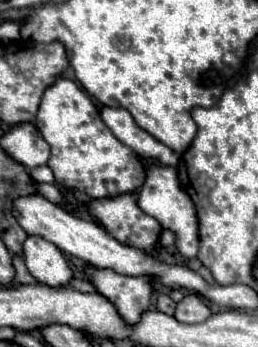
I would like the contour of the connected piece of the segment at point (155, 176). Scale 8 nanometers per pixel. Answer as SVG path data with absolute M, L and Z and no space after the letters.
M148 167L148 175L146 175L146 181L140 189L140 195L138 195L138 207L152 215L154 219L158 219L158 223L172 231L176 235L176 249L184 255L184 257L196 257L198 255L198 249L200 249L200 239L198 239L198 217L196 217L196 211L194 211L194 203L192 199L186 195L186 191L180 189L178 185L178 191L172 191L170 195L170 175L174 173L176 169L172 167Z

